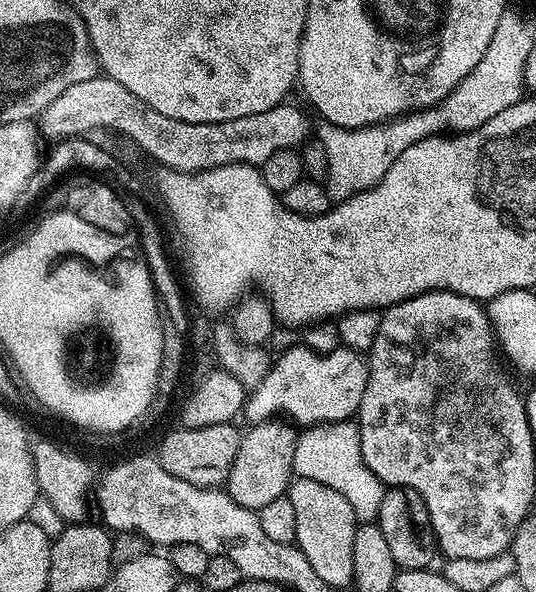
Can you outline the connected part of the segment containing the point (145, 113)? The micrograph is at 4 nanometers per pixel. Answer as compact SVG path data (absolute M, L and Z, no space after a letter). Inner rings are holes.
M106 74L89 78L89 82L77 82L58 98L53 98L53 102L49 102L49 106L39 113L37 127L51 142L86 137L94 128L108 128L132 140L141 151L157 160L158 165L172 168L175 172L208 172L226 164L258 166L276 150L298 149L309 136L306 114L294 108L291 102L261 110L261 114L233 118L229 122L194 124L160 114L158 110L153 110L153 106L141 102L137 94L125 90L121 82Z

